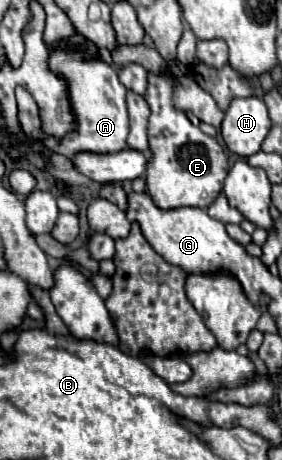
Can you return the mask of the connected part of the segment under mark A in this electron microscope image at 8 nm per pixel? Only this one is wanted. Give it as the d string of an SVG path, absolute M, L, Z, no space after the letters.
M88 43L88 51L54 51L50 57L50 67L68 79L70 85L70 101L72 101L72 111L76 115L78 127L70 131L64 139L48 137L42 127L40 127L40 115L38 115L38 105L34 103L32 95L16 87L16 99L18 99L18 119L22 133L26 137L40 139L50 151L74 157L82 151L88 153L116 153L128 147L126 137L128 137L128 111L126 111L126 87L118 81L118 73L112 65L106 65L104 61L96 59L96 47Z

